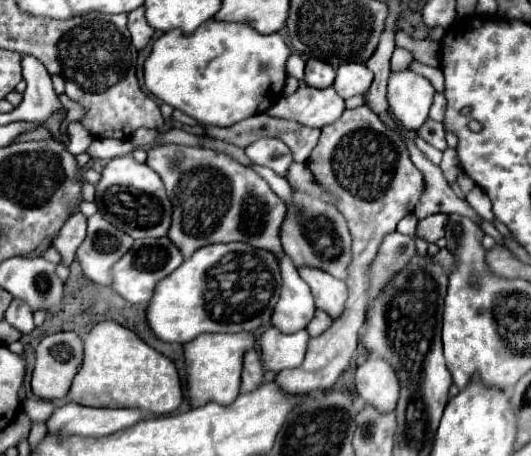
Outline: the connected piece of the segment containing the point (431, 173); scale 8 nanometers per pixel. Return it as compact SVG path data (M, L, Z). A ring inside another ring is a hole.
M405 139L407 149L411 151L411 161L415 163L415 167L423 173L425 177L425 193L419 201L419 205L415 207L415 217L417 219L425 219L429 215L435 213L457 213L463 217L469 217L471 221L475 221L477 225L481 223L481 217L477 215L477 211L463 199L459 199L453 189L447 185L447 181L443 179L443 173L437 165L433 165L431 161L425 159L425 155L415 147L415 143L411 139Z

